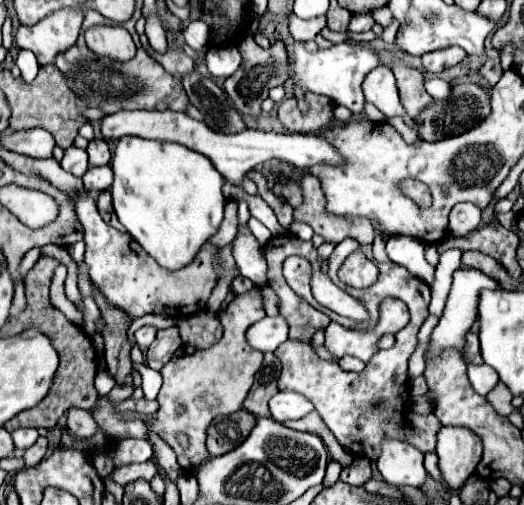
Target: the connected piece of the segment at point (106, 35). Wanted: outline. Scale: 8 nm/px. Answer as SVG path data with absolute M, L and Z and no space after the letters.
M92 26L86 32L86 44L94 54L118 62L128 62L136 54L134 40L122 26Z

